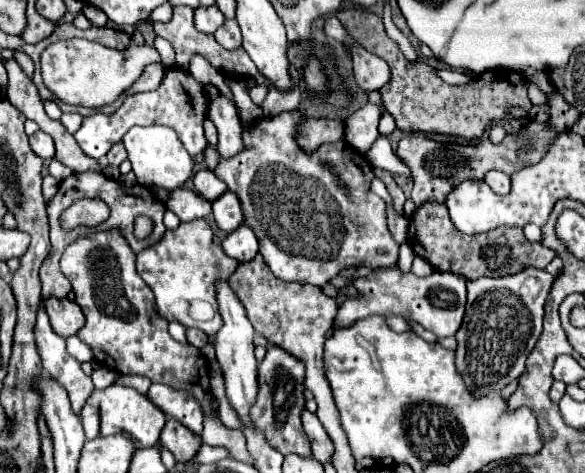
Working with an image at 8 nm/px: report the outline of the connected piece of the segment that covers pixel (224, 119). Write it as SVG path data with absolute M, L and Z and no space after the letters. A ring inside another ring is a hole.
M216 96L216 102L208 106L208 118L218 128L218 146L216 150L224 160L240 154L242 150L242 124L236 106L224 96Z

